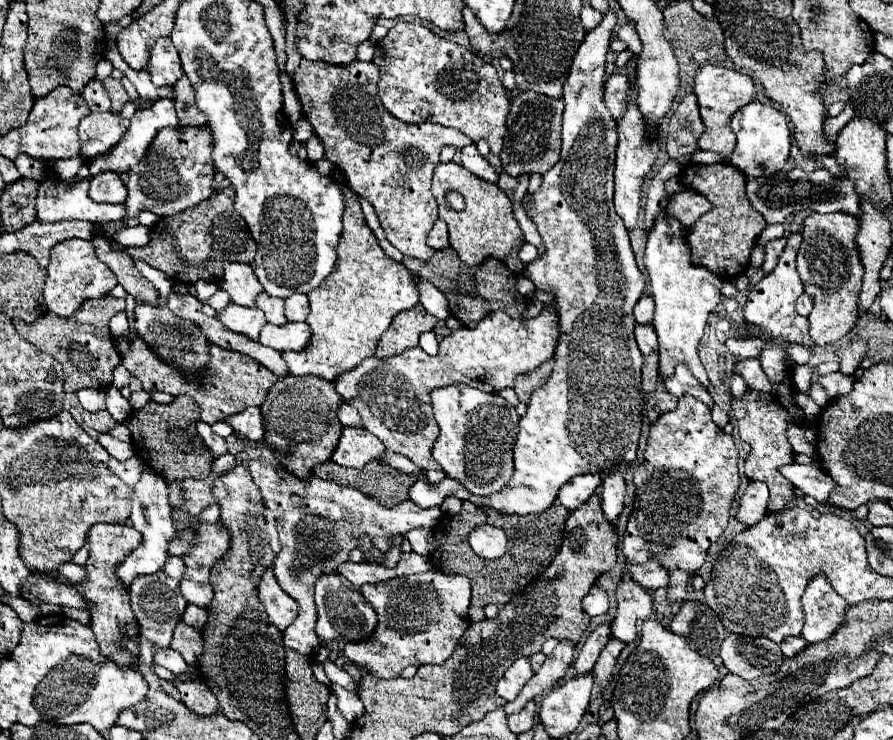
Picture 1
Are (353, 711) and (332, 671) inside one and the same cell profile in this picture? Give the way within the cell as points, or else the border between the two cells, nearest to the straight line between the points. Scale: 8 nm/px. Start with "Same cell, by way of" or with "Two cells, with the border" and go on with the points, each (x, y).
Two cells, with the border (331, 683), (337, 683), (338, 685), (341, 685), (342, 687), (344, 687), (344, 689), (347, 689), (348, 691), (357, 691)

